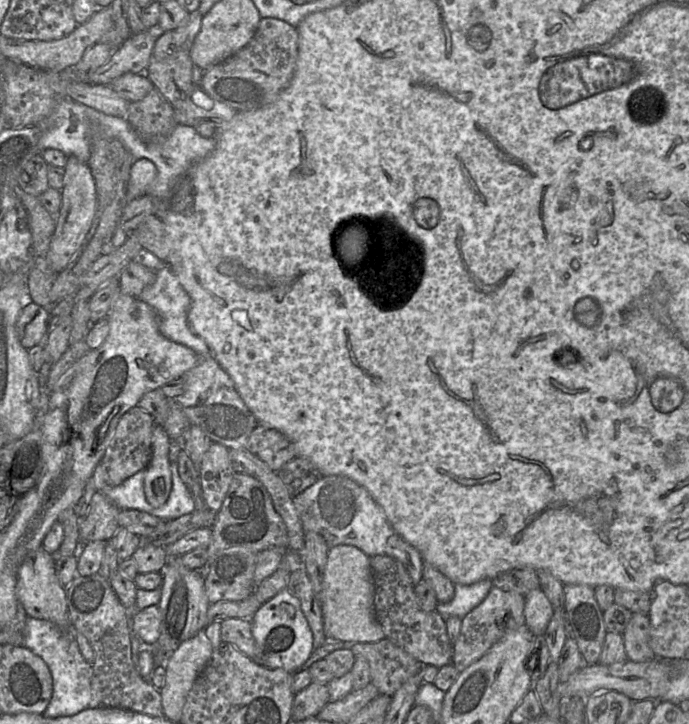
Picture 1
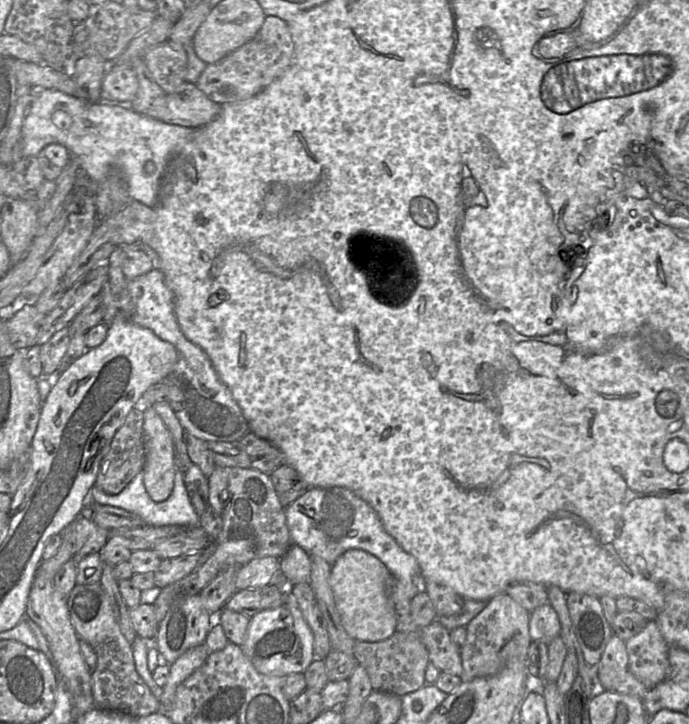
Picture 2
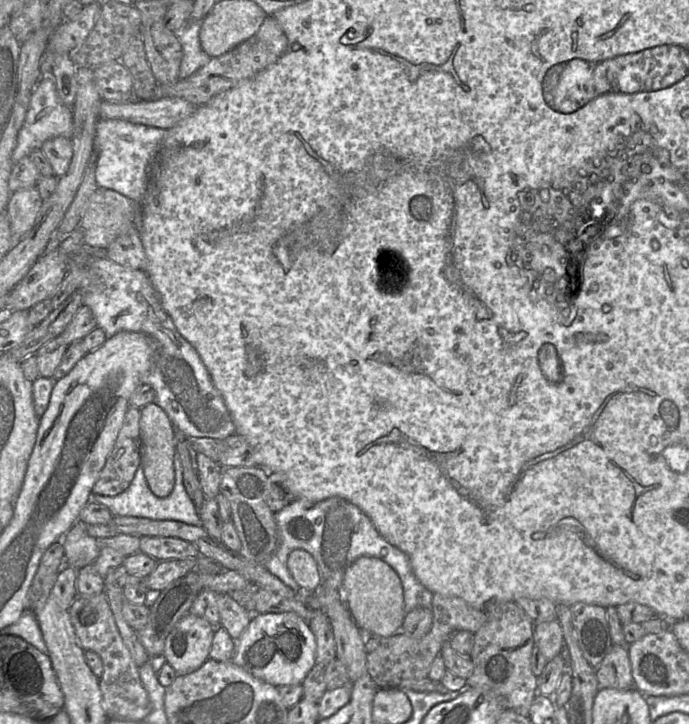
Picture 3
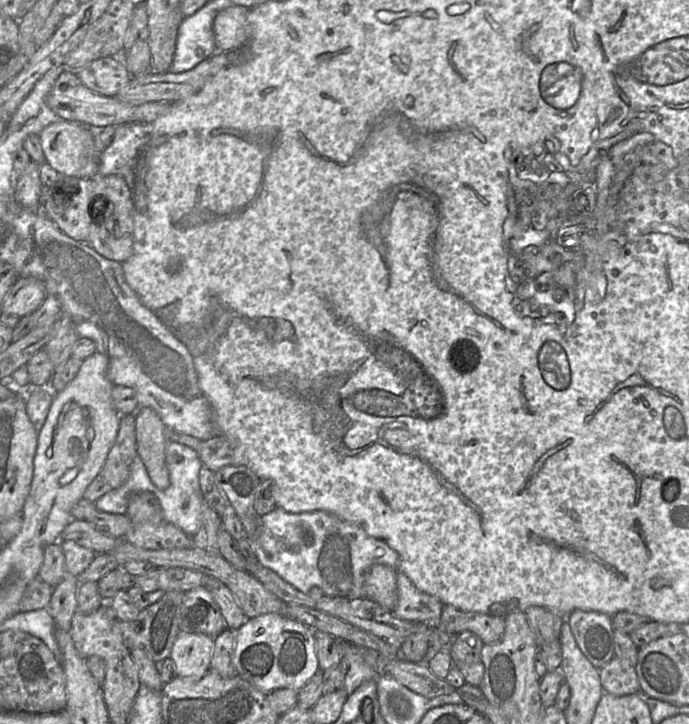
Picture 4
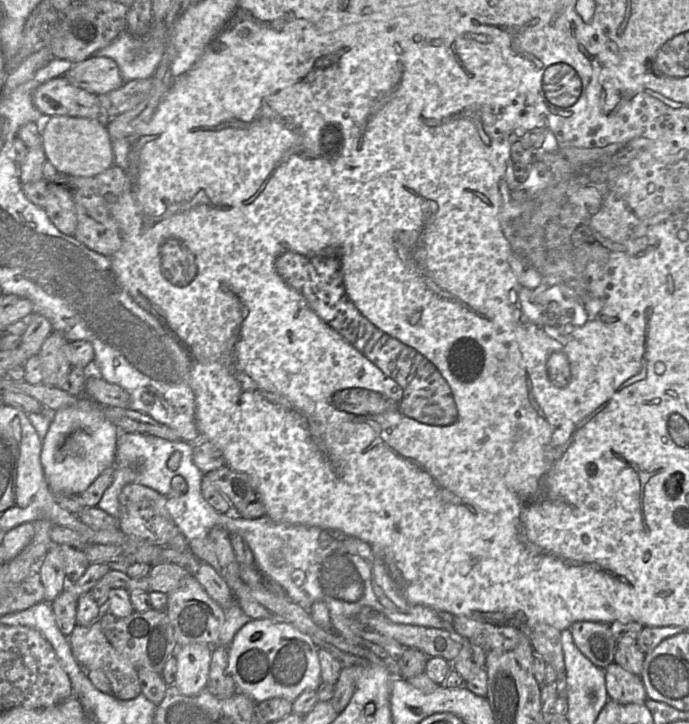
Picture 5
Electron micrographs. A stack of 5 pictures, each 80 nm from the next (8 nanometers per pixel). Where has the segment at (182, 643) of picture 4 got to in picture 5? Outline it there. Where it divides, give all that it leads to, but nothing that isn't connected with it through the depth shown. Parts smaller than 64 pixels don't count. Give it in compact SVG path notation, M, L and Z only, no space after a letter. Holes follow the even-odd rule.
M205 644L177 648L177 675L173 684L181 694L195 696L207 688L212 652L213 647Z

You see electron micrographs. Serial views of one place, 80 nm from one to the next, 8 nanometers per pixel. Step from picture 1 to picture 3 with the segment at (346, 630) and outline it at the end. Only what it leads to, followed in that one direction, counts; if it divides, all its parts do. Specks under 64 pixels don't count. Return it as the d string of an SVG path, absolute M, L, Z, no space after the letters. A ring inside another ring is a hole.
M362 556L345 571L341 596L353 621L365 634L388 637L401 628L404 617L403 588L394 569L381 559Z

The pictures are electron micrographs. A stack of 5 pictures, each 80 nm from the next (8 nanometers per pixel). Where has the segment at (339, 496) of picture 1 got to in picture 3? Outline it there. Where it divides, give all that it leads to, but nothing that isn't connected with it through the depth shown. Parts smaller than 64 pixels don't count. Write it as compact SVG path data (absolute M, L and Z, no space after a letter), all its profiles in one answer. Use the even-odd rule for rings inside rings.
M330 497L317 503L305 499L293 500L275 513L278 527L278 547L263 562L264 566L294 591L304 590L291 575L287 560L295 549L309 552L316 561L320 583L340 592L346 569L358 558L369 556L383 560L400 578L405 614L415 608L432 609L433 594L416 577L408 555L390 544L376 530L369 517L356 505L340 497Z

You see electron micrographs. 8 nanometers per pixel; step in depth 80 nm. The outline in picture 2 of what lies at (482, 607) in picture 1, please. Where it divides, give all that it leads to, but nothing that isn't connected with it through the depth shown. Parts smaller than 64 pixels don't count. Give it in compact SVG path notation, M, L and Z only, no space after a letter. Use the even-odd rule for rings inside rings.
M500 593L466 625L466 640L460 647L462 682L497 674L511 656L526 658L532 641L529 634L530 613L508 594Z

